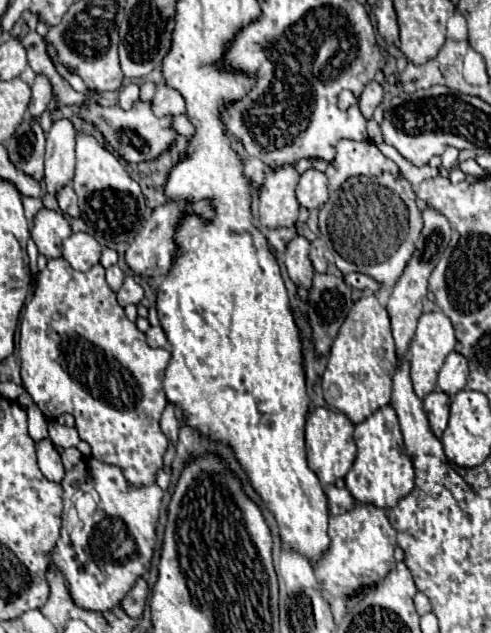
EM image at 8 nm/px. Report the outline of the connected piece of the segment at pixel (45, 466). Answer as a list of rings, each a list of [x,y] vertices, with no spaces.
[[[43,438],[41,442],[35,444],[35,450],[37,450],[37,462],[39,462],[39,468],[41,472],[53,480],[53,482],[61,482],[63,474],[65,474],[65,468],[61,464],[61,456],[59,452],[55,450],[51,438]]]

